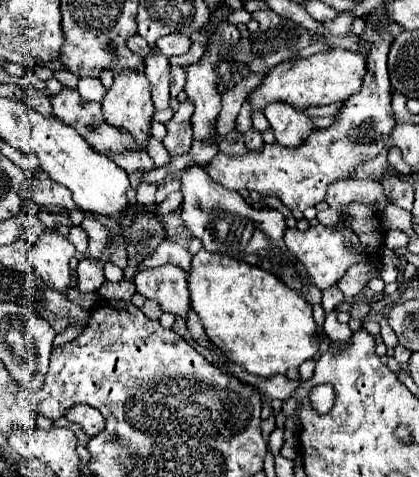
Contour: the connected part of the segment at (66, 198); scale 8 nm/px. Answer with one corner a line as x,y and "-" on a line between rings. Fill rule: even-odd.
31,172
31,196
35,196
35,204
39,206
63,206
70,213
70,219
75,226
81,224
85,214
71,198
71,192
61,184
55,184
45,172

